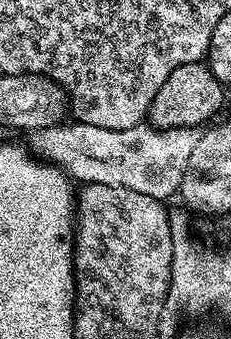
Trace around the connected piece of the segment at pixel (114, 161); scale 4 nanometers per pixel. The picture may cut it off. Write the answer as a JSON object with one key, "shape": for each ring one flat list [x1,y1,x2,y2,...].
{"shape":[[62,122,60,124,55,124,50,128,38,128,30,131,28,133,28,147,32,149,40,159,54,164,56,168,60,168,61,171,69,177,70,181,78,182,77,180,81,180,80,183,82,185,102,184,103,186,123,186,127,190,135,190,139,194,151,194,151,198,155,198,162,202,168,201,168,196,176,197,178,193,180,193,183,174,187,174,187,162,191,162,191,154,195,150,195,146,199,146,199,138,202,135,196,128,167,128,162,130,160,128,154,128,145,122,136,124,135,127,128,128,127,130,107,130,103,126,91,126,90,124,82,124,80,122,72,122,73,124,69,123,70,122]]}

